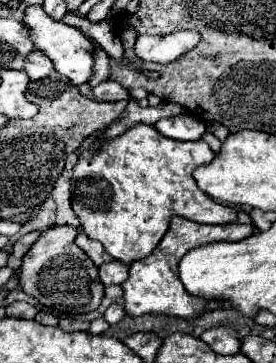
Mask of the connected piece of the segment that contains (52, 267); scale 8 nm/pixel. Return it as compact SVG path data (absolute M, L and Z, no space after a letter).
M54 225L44 231L32 249L24 255L20 267L20 287L38 299L40 305L64 315L90 313L100 305L104 285L98 279L98 267L74 243L78 229L72 225Z

